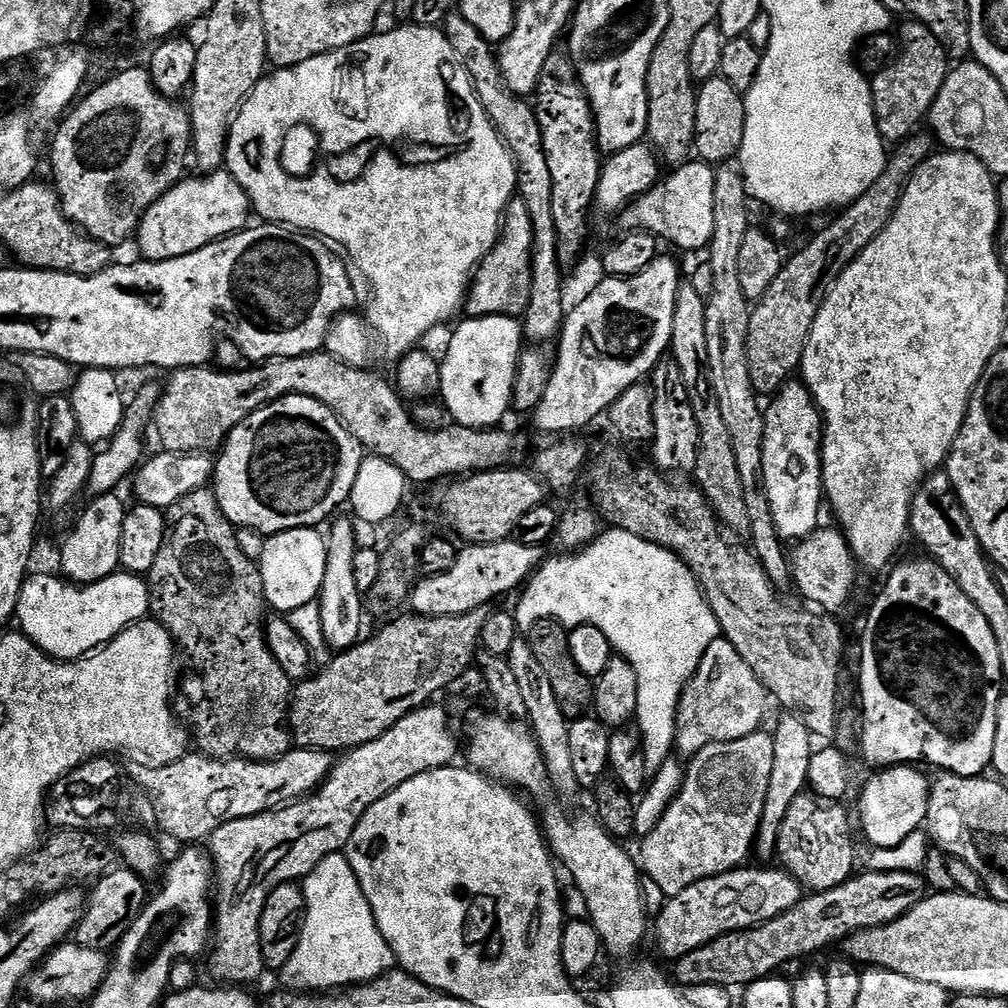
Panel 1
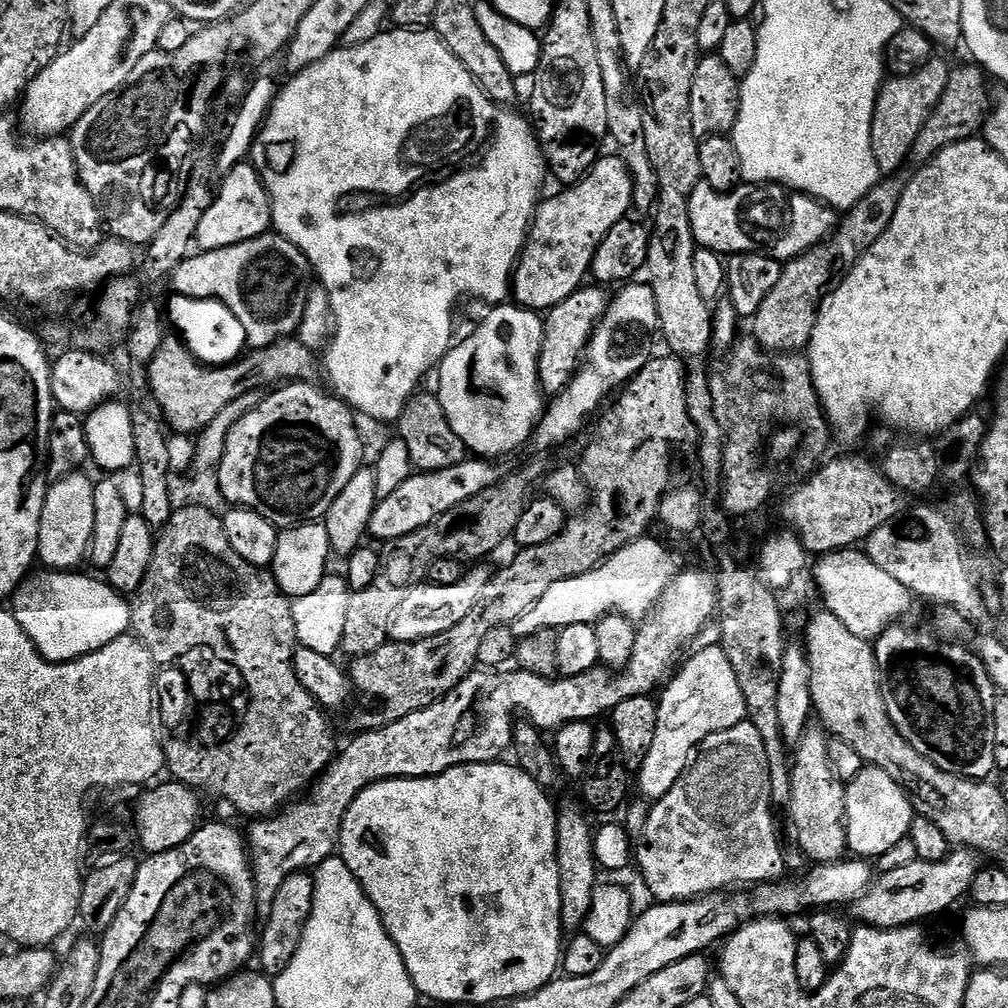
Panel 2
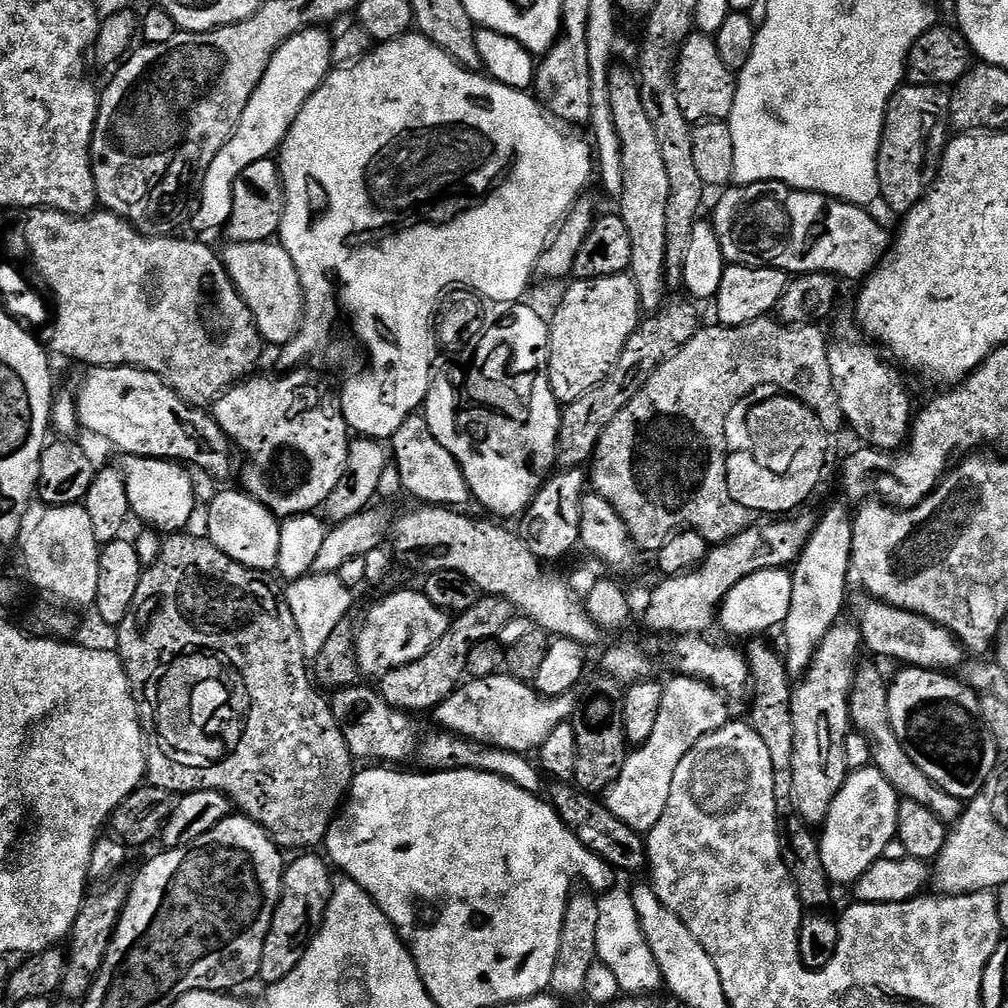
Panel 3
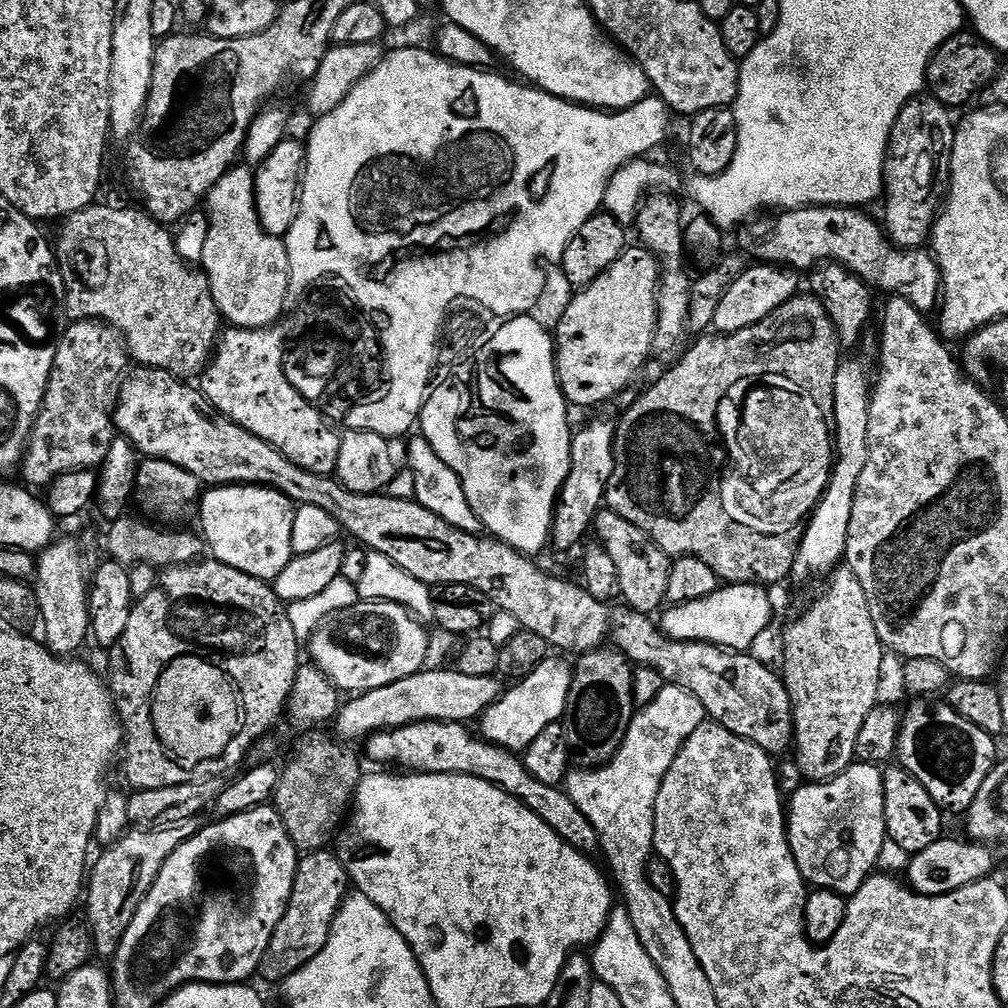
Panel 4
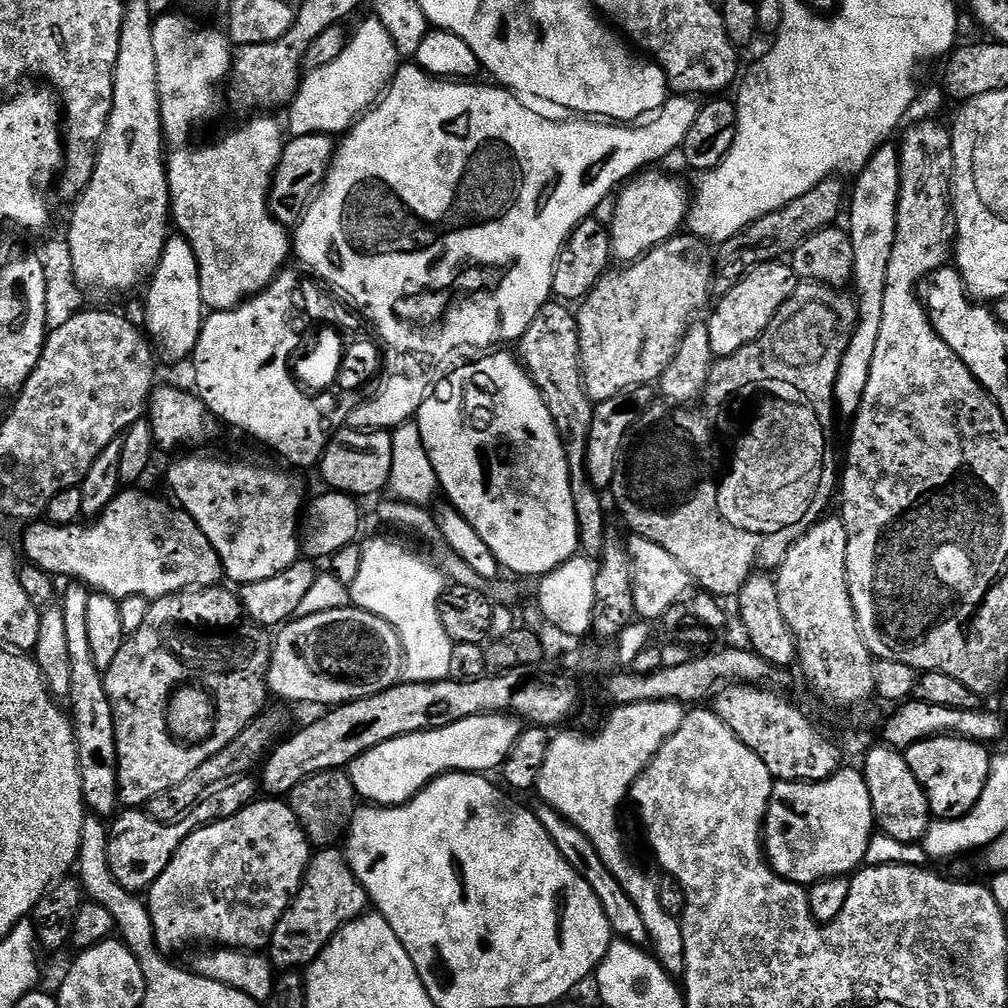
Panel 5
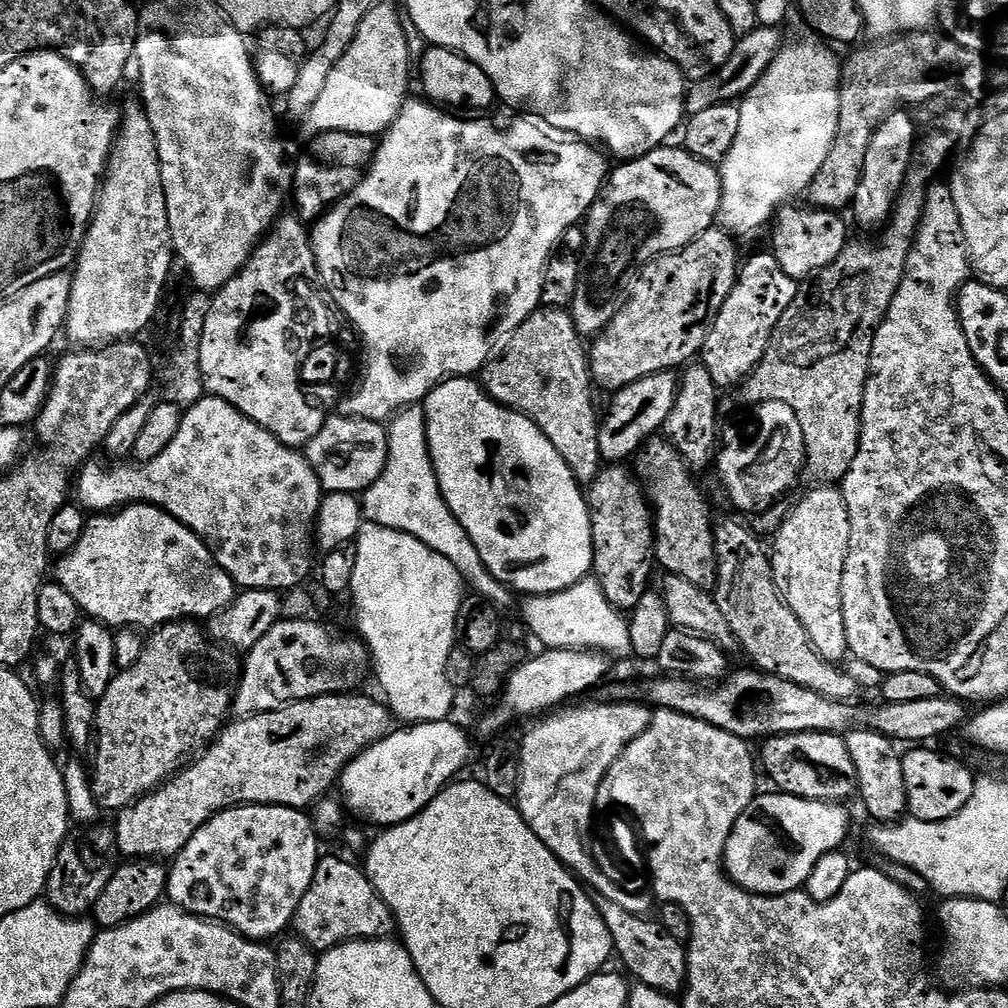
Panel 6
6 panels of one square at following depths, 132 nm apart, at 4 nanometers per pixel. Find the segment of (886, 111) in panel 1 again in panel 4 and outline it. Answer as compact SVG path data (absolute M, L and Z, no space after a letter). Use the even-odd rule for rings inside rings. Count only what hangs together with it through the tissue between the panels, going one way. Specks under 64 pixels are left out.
M924 94L900 111L884 155L884 220L888 239L898 248L923 249L952 178L952 143L956 137L953 113L942 102Z

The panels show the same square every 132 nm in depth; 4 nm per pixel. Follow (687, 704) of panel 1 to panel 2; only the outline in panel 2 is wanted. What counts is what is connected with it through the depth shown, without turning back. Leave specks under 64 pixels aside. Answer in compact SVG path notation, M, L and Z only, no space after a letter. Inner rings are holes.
M704 646L699 650L684 665L679 665L680 673L673 675L659 693L658 734L654 734L654 746L650 746L650 754L646 754L646 762L642 762L638 773L645 801L661 800L672 789L710 734L743 724L748 715L738 674L734 674L734 666L730 666L723 647Z

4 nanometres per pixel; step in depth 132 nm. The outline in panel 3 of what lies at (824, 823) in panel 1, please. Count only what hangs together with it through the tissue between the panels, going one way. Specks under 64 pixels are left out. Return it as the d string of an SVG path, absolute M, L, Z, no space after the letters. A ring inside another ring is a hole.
M837 622L830 634L822 638L812 664L803 673L804 680L792 690L794 718L794 806L796 815L809 826L823 825L830 806L848 780L850 769L846 762L846 738L850 731L848 700L852 696L852 680L861 659L860 629L855 623Z

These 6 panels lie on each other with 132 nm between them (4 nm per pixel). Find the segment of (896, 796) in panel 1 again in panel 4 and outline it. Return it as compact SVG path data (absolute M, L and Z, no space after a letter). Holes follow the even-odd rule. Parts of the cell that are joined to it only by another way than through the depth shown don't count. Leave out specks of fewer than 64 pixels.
M854 762L833 780L804 782L792 796L786 808L788 845L805 885L825 888L845 898L856 895L869 876L873 875L878 854L886 839L884 821L884 774L875 764Z

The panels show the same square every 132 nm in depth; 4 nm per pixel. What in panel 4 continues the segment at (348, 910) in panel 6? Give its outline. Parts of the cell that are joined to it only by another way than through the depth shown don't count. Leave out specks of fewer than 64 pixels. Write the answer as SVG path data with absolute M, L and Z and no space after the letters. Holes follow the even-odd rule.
M325 850L301 855L296 865L296 877L294 878L294 886L288 899L288 905L270 938L270 946L266 946L266 954L260 963L259 979L269 980L270 983L279 985L281 982L288 980L290 974L302 970L302 966L306 966L306 962L310 962L310 958L317 956L322 950L322 946L326 946L326 938L330 934L332 923L340 909L340 903L344 901L349 891L348 872L336 857L335 851Z

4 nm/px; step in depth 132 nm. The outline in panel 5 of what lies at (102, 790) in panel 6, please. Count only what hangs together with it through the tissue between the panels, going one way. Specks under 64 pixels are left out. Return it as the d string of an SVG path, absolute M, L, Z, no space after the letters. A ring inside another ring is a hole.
M224 587L193 588L186 592L174 592L170 596L163 596L160 600L151 601L145 622L138 627L136 633L129 635L125 639L122 650L118 650L118 654L114 657L114 662L110 662L108 669L103 672L106 694L110 698L110 706L114 710L114 742L118 746L118 790L120 791L120 803L129 809L136 810L141 806L146 806L150 802L150 798L154 798L154 794L162 794L162 790L170 790L170 786L178 786L178 782L186 782L186 778L190 778L190 774L194 774L194 770L198 770L198 766L202 766L202 762L206 762L211 756L217 756L219 752L226 750L226 746L230 746L230 742L234 742L234 738L238 738L238 734L242 734L242 730L246 730L246 726L254 723L257 716L265 711L266 705L264 703L270 700L266 677L268 667L272 661L273 637L260 625L248 619L247 614L244 613L244 606L240 603L239 595L231 587L228 587L229 589ZM189 682L195 682L197 685L207 689L215 705L215 720L211 736L203 743L193 743L191 746L184 742L178 742L168 728L169 700L172 699L173 693L177 689L187 685Z

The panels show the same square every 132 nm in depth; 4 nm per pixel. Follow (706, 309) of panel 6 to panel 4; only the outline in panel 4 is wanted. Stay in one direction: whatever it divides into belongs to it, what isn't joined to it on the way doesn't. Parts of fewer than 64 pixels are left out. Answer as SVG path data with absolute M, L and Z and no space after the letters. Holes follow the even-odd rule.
M629 246L625 248L618 262L610 266L594 282L590 282L585 288L575 293L576 297L564 308L560 321L554 327L554 351L556 354L556 378L560 382L560 388L564 392L564 398L569 405L580 408L592 408L595 404L604 404L607 400L615 401L625 388L633 383L632 376L639 377L645 364L649 363L653 355L652 343L656 333L656 290L660 283L660 266L656 263L656 257L643 246Z

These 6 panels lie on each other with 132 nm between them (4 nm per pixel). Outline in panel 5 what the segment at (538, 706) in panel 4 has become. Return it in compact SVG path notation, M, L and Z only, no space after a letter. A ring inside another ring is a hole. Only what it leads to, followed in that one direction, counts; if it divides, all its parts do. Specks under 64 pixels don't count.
M511 714L462 718L462 722L450 726L390 738L390 742L382 742L382 746L366 750L366 754L353 760L346 771L363 801L374 806L392 807L405 804L430 781L448 772L492 774L495 768L496 771L503 769L504 759L514 742L518 742L521 731L521 721Z

